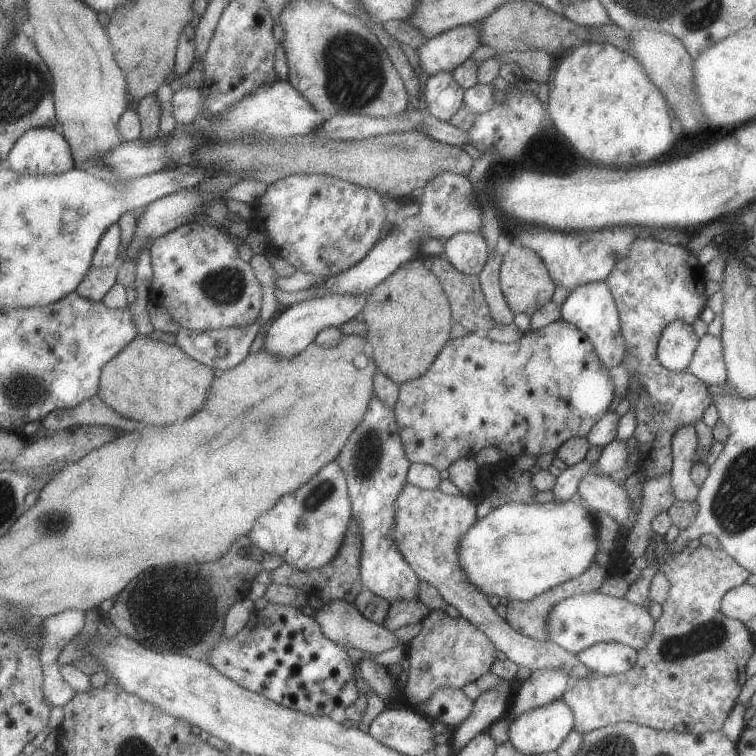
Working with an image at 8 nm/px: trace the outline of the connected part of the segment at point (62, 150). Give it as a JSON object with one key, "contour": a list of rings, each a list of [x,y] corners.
{"contour":[[[43,127],[19,138],[6,165],[19,174],[65,174],[76,168],[76,158],[59,128]]]}

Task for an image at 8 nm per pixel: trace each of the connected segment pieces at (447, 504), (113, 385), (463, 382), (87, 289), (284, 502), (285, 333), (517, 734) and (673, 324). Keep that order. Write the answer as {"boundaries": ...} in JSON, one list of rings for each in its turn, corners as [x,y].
{"boundaries":[[[[405,484],[396,498],[396,518],[393,523],[393,538],[404,555],[404,559],[420,581],[431,583],[446,604],[458,610],[461,617],[475,625],[493,642],[497,652],[514,662],[518,667],[537,669],[559,669],[567,673],[570,682],[585,679],[589,670],[576,654],[563,650],[551,641],[536,641],[513,630],[505,619],[501,619],[487,601],[487,595],[471,585],[458,565],[460,538],[476,521],[475,507],[465,495],[448,495],[439,489],[427,490]]],[[[139,335],[104,366],[98,395],[121,416],[146,425],[167,426],[204,408],[217,375],[217,371],[189,356],[179,345]]],[[[559,319],[540,329],[529,329],[522,333],[519,340],[512,343],[499,343],[488,339],[482,333],[468,333],[462,337],[447,339],[443,348],[436,354],[429,370],[420,377],[412,378],[398,384],[398,397],[394,402],[396,422],[400,425],[400,437],[403,439],[404,451],[411,463],[431,465],[440,473],[461,457],[474,456],[478,450],[488,446],[501,447],[509,456],[518,457],[532,454],[539,457],[547,452],[554,452],[565,440],[571,437],[585,437],[589,429],[601,418],[613,400],[613,381],[609,369],[597,358],[590,340],[574,325]]],[[[114,265],[106,267],[93,266],[76,291],[82,297],[94,301],[102,301],[109,290],[117,284],[118,269],[119,266]]],[[[333,461],[305,486],[285,495],[269,512],[257,519],[249,534],[253,542],[265,552],[279,555],[283,562],[306,571],[333,562],[354,518],[345,473],[339,463]]],[[[369,293],[363,295],[327,295],[326,297],[312,298],[284,307],[280,314],[266,330],[266,341],[263,349],[274,357],[292,359],[307,350],[316,342],[317,335],[325,328],[342,327],[346,322],[353,320],[359,312],[363,312]]],[[[559,697],[516,716],[508,725],[508,741],[523,754],[545,754],[563,742],[572,731],[573,723],[573,711]]],[[[678,320],[668,322],[656,344],[659,364],[673,372],[682,371],[688,365],[698,340],[692,325]]]]}

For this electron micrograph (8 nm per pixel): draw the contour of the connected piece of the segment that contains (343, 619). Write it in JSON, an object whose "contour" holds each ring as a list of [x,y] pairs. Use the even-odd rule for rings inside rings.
{"contour":[[[343,599],[324,603],[315,612],[313,618],[321,625],[324,635],[347,651],[355,648],[355,650],[360,650],[362,653],[365,652],[365,654],[373,656],[389,650],[399,643],[390,630],[387,630],[383,625],[378,625],[376,622],[369,620],[357,608],[356,603],[349,602],[348,600]]]}

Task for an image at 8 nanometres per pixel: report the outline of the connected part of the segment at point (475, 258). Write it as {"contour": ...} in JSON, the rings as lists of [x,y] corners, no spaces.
{"contour":[[[455,233],[444,243],[445,258],[455,270],[466,275],[478,275],[485,264],[488,248],[479,234]]]}

